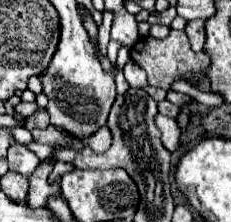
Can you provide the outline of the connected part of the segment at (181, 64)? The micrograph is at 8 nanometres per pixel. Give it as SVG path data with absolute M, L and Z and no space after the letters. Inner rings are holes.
M171 30L171 34L163 40L157 40L157 38L151 38L151 36L137 40L135 46L131 48L131 60L147 72L151 86L171 90L171 84L177 82L177 80L185 80L185 74L189 74L189 76L199 74L201 80L199 80L199 84L195 84L195 88L199 88L201 92L211 92L211 84L205 76L207 68L211 66L211 58L207 56L205 50L191 52L191 44L187 40L185 30Z

